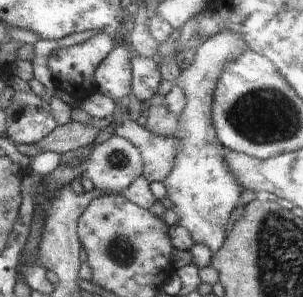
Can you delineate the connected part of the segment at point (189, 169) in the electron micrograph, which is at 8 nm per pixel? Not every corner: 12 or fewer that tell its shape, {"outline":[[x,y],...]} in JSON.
{"outline":[[221,31],[175,84],[185,131],[163,181],[178,225],[217,255],[248,197],[213,126],[227,59],[250,51]]}

